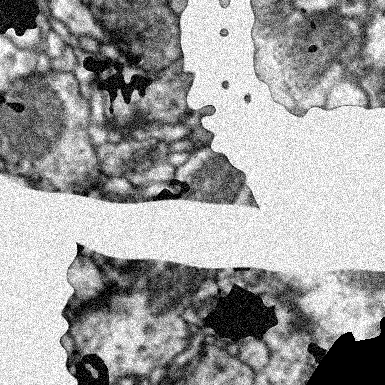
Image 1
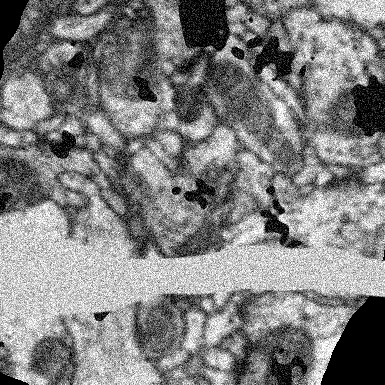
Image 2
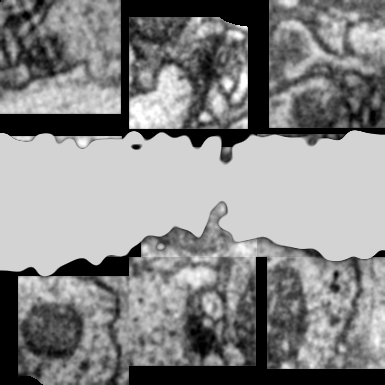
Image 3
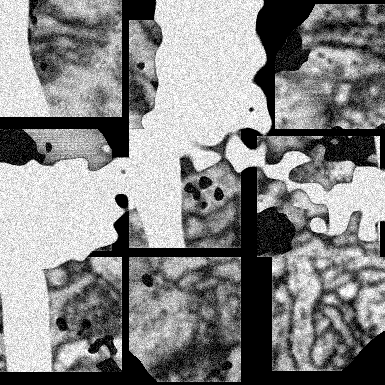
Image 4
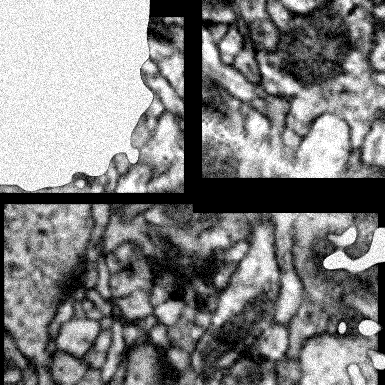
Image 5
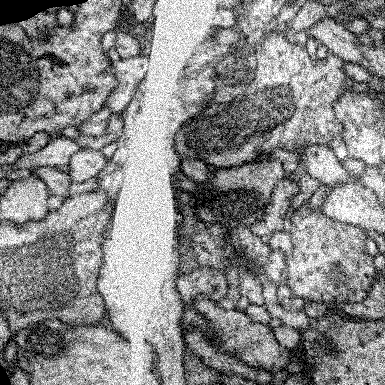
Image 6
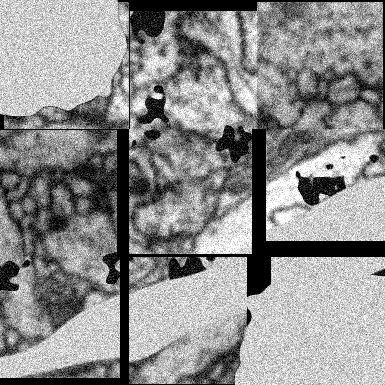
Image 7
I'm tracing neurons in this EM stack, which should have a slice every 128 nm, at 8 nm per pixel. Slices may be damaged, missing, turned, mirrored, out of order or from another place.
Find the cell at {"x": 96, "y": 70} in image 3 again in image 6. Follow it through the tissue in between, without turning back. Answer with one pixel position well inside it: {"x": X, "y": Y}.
{"x": 89, "y": 374}

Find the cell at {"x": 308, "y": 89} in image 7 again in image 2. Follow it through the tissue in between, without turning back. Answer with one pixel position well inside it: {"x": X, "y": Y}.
{"x": 214, "y": 358}

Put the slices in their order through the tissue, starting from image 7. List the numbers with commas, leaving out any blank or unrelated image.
7, 3, 2, 1, 6, 4, 5

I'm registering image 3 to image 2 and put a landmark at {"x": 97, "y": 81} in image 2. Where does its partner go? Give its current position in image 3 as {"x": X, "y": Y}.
{"x": 295, "y": 74}

